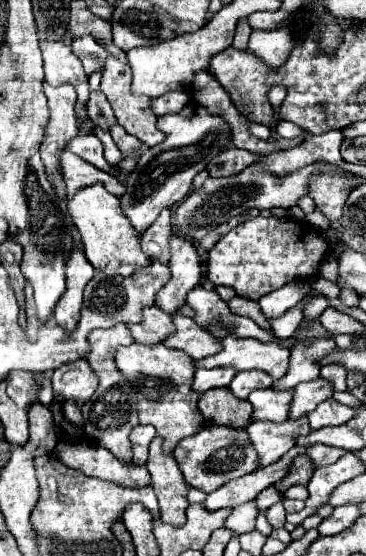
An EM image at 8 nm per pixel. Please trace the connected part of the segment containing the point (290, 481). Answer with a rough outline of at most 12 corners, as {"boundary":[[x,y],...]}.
{"boundary":[[305,454],[291,462],[289,474],[273,486],[283,494],[309,482],[313,464]]}

